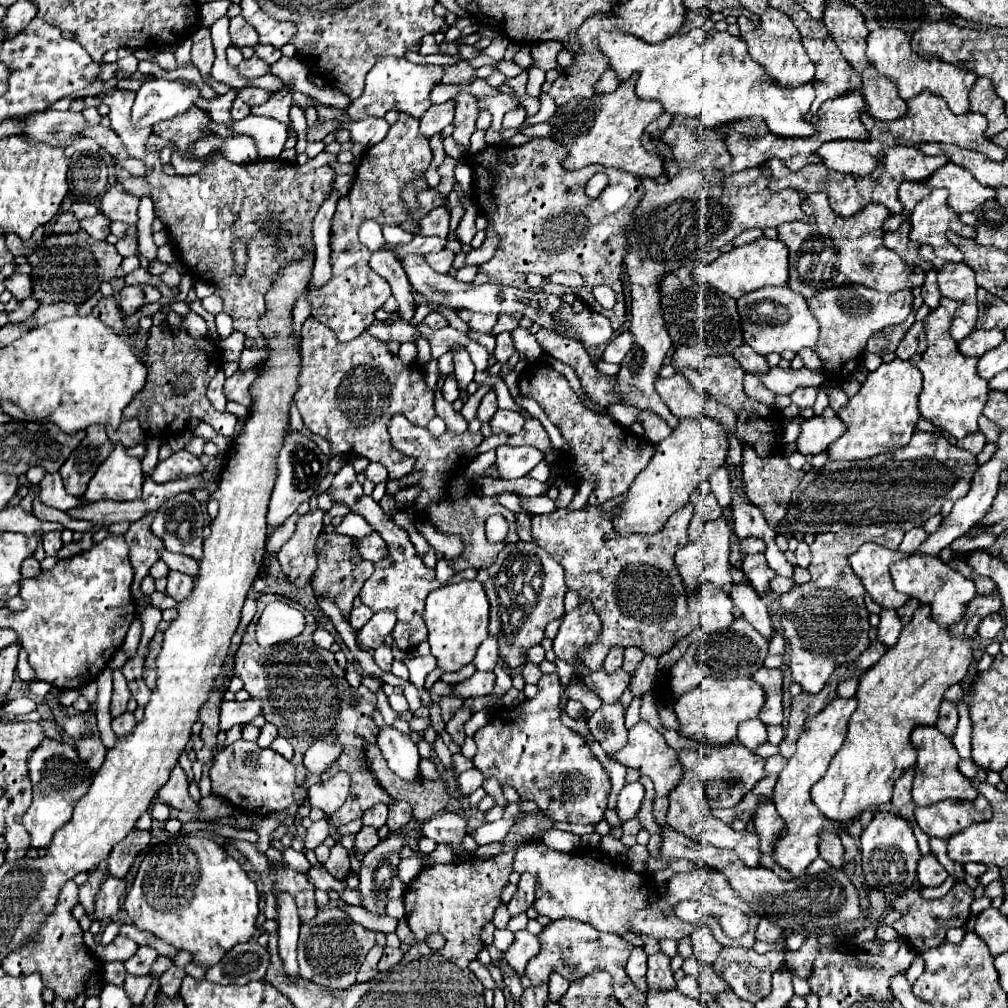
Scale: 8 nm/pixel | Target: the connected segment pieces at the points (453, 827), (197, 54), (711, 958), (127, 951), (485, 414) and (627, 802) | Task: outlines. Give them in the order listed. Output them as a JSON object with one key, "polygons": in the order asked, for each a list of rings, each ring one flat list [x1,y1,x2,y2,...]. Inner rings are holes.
{"polygons":[[[439,812,437,816,433,816,421,824,423,836,435,840,437,844,451,846,455,856,459,856,459,858,467,858,471,854,471,852,463,850,465,828,467,828,467,822,457,812,443,812,443,814]],[[199,28,191,37,191,61,198,68,203,78,209,78,213,66,213,43,209,29]],[[707,924,697,926,691,940,693,940,693,954,699,958,699,962,705,966,711,966,721,952,721,944,713,938,711,928]],[[117,936,109,946,95,946,95,954,103,962,113,962,113,960,129,960,137,952,137,944,129,938]],[[489,390,489,392,485,394,485,398,481,400,481,404,479,404,477,418,479,418,481,422,487,422,487,420,493,418,495,412,497,412,497,396,495,396,495,390]],[[641,782,625,784,623,790,619,792,619,798,617,798,617,814,619,814,619,818,623,822,635,818,639,808,641,808,641,802,643,802,643,786,641,786]]]}

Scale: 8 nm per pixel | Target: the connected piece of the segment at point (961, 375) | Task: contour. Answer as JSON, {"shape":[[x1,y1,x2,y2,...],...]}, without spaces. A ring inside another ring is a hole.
{"shape":[[941,298,941,304,937,310,931,312,927,320,927,342,929,348,923,352,923,358,919,360,917,368,923,374,923,392,919,396,919,412,927,420,931,420,935,426,947,430,953,438,963,440,967,434,977,432,977,418,981,416,987,398,989,398,989,382,979,376,977,372,977,358,963,356,959,352,957,342,951,338,951,320,955,316,955,310,961,304,957,300]]}

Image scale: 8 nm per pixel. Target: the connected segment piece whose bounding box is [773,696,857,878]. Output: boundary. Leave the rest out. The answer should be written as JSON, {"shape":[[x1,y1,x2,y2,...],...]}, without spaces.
{"shape":[[837,696,819,714,815,714,813,718,809,718,805,722,803,734,797,740,797,752,795,752,795,756,789,758,787,766,779,774,779,780,777,780,777,786,775,786,775,792,773,792,773,804,777,806,779,816,785,820,787,832,775,844,775,862,779,866,787,868,797,878,819,856,821,830,823,828,831,828,835,832,841,832,843,830,843,826,835,824,835,820,829,820,827,816,823,816,815,808,815,804,811,800,811,788,813,788,813,784,819,778,823,778,823,774,827,770,827,762,841,748,843,738,845,738,845,732,847,732,847,722,849,722,855,706,857,706,855,696,851,696,851,698]]}

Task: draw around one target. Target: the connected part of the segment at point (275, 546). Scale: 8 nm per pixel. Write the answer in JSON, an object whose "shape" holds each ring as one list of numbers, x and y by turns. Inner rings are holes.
{"shape":[[295,512,295,514,291,514,289,516,289,520,285,520,281,526,277,526,273,532,271,532,271,536,269,536,269,540,267,540,267,552,279,552,279,548,289,540,289,536,295,532,295,520,299,518,299,514]]}

